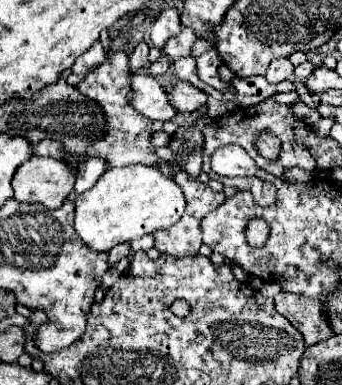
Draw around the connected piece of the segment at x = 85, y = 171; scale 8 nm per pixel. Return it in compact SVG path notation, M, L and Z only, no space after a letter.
M88 156L78 164L78 172L76 172L76 184L74 184L74 192L82 194L88 188L92 188L96 184L96 180L106 172L106 162L98 156Z

